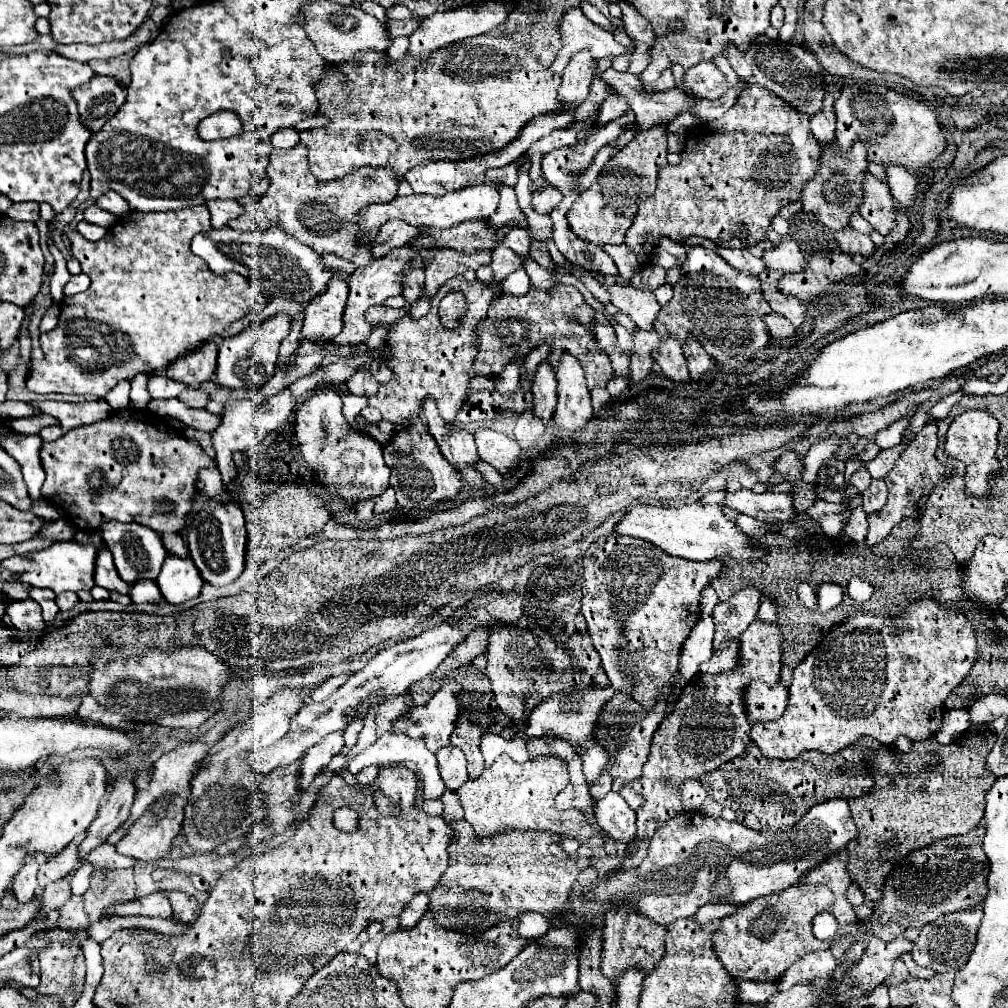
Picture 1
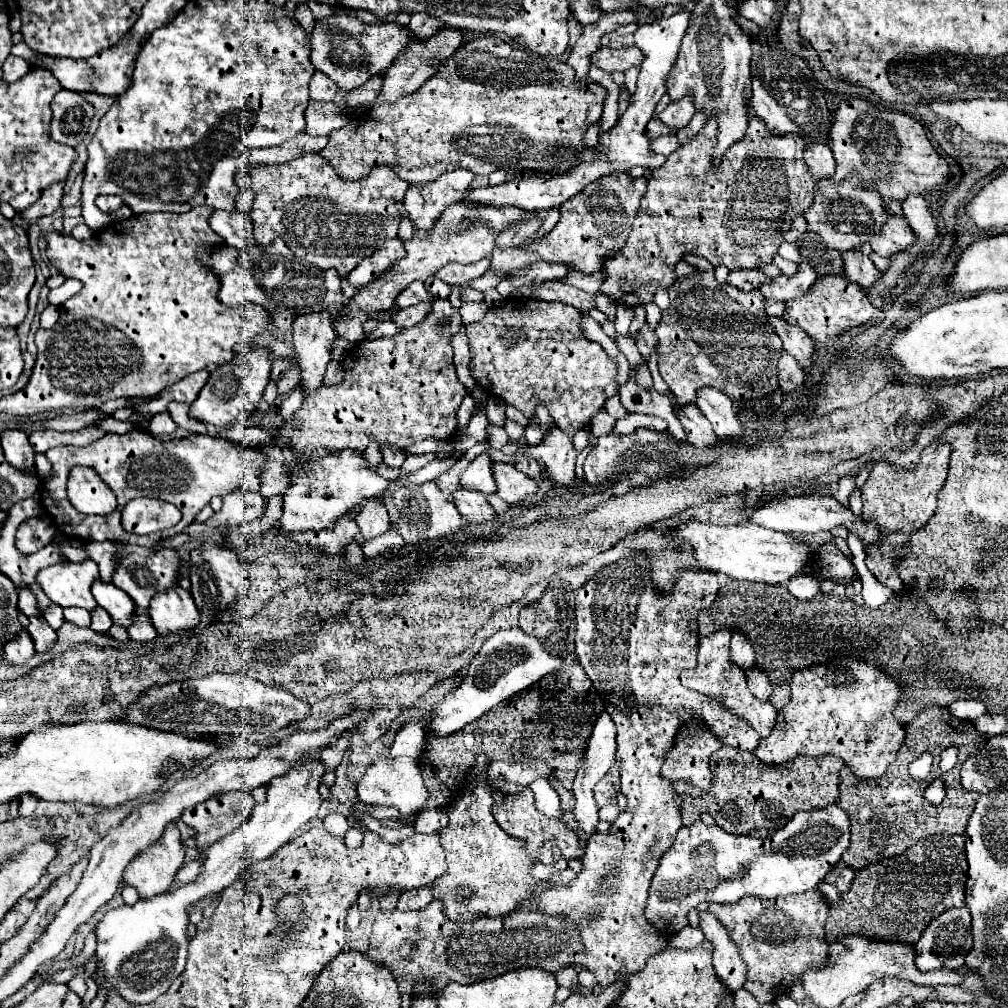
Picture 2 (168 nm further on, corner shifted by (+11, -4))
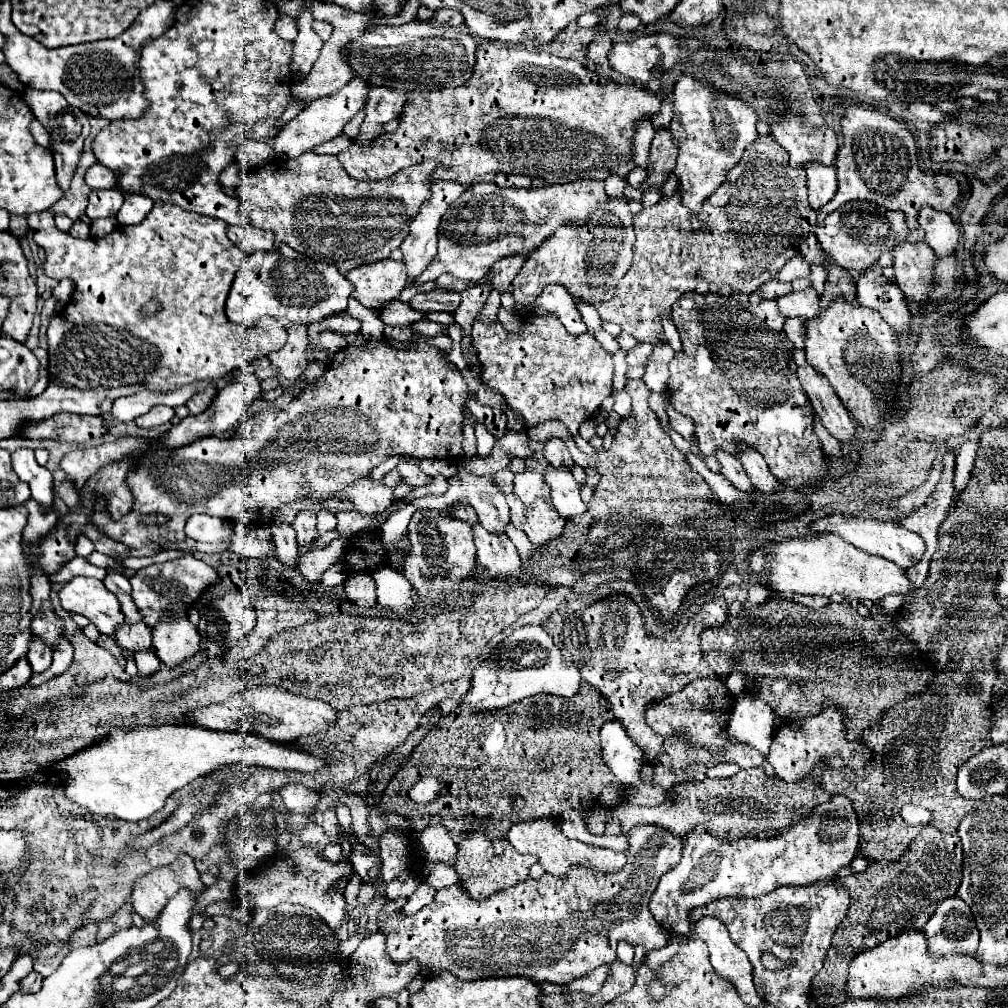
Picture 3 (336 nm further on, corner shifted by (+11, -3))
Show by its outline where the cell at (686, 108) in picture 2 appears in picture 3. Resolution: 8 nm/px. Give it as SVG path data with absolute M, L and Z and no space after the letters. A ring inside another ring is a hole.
M669 129L655 131L647 167L649 179L643 183L643 189L649 189L651 185L663 185L665 175L673 171L675 159L677 159L677 145L673 145L673 133L669 133Z

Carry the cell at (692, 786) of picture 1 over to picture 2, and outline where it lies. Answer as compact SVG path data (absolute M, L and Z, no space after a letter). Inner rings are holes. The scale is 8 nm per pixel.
M641 556L625 558L613 566L603 568L595 578L591 578L585 586L577 590L575 600L575 616L577 616L577 632L575 632L575 646L577 658L587 676L591 678L597 694L605 702L605 710L611 714L617 726L617 762L621 772L621 790L629 798L627 810L619 814L615 824L611 824L609 832L599 834L595 832L589 838L587 852L581 860L583 870L567 884L545 882L541 884L541 894L517 904L517 908L501 918L479 918L473 922L453 922L443 914L443 902L433 898L431 904L423 910L415 912L401 912L393 910L389 914L377 912L373 922L373 932L369 936L369 950L367 956L373 958L377 964L385 964L393 970L399 992L407 996L433 996L445 988L449 982L459 984L473 984L485 978L493 978L517 968L541 968L551 974L557 974L563 968L575 966L589 970L597 976L601 986L609 986L621 980L619 974L635 974L643 970L647 958L659 954L667 946L667 938L645 920L643 908L647 902L649 882L659 866L661 856L671 848L675 836L679 832L681 814L677 798L671 790L671 782L659 776L659 770L675 746L675 736L683 724L697 720L703 722L717 740L725 746L733 746L737 750L753 752L759 744L759 734L749 730L745 722L737 722L737 718L729 718L713 698L701 698L701 694L693 694L681 686L679 672L681 660L697 658L699 648L699 634L697 634L697 614L701 610L709 610L717 600L719 582L717 574L713 572L695 572L685 570L681 572L681 580L677 582L673 596L663 596L655 590L655 584L649 578L649 562ZM605 582L635 582L631 588L631 598L643 600L643 610L635 610L635 616L629 616L629 624L621 624L621 614L625 618L625 610L621 606L611 606L611 590L605 590Z

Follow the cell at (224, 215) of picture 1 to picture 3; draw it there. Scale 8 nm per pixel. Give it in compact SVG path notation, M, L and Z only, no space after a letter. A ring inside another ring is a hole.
M227 225L227 237L243 251L271 251L273 249L273 233L257 229L253 225Z

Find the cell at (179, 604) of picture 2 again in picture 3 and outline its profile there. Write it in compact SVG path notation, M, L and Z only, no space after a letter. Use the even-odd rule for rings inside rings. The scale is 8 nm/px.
M165 613L153 627L153 647L161 663L167 667L175 667L185 657L195 655L201 649L199 641L199 631L187 615L173 617L173 613Z

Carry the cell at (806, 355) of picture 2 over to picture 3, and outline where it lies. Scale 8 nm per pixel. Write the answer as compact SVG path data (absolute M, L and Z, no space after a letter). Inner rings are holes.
M795 349L793 359L797 363L799 381L801 381L803 389L805 389L805 393L807 393L813 409L821 415L821 421L823 421L825 429L835 439L839 439L843 443L853 441L855 421L851 419L849 411L843 407L837 393L833 393L833 387L829 385L829 381L825 381L825 377L821 377L821 373L817 373L817 369L813 369L805 361L803 349Z

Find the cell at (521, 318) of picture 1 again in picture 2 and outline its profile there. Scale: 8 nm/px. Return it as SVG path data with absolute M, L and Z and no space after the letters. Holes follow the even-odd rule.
M511 298L505 306L489 308L489 312L478 322L466 326L471 346L471 374L481 388L487 388L491 396L501 398L505 404L521 410L529 420L535 416L535 408L545 404L557 426L573 436L581 430L603 406L603 390L613 382L617 366L607 358L605 350L597 342L589 342L577 330L581 312L561 302L543 302L531 298Z

